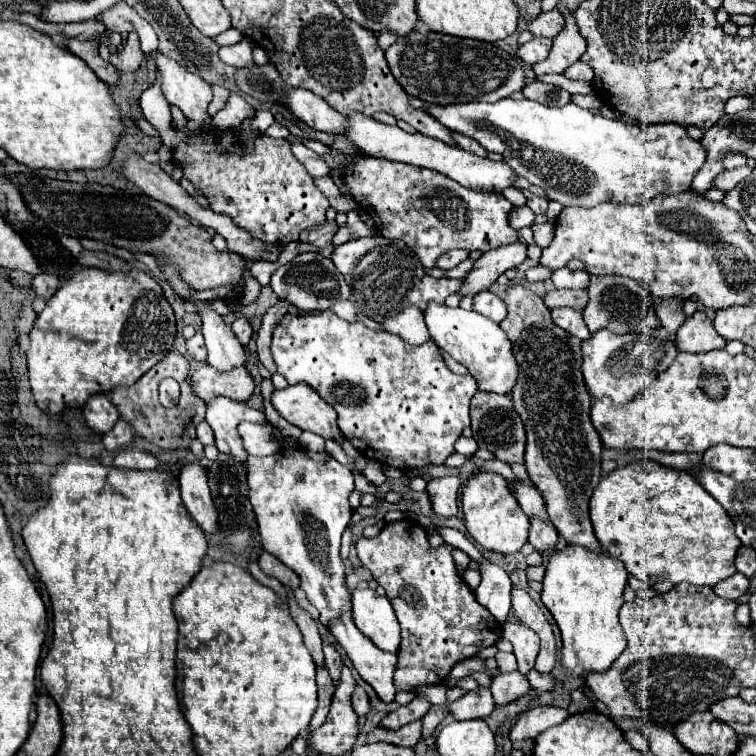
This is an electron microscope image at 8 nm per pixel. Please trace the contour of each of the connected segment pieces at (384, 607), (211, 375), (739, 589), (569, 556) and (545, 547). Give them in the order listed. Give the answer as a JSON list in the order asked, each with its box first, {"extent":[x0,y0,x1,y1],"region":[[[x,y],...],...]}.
[{"extent":[352,589,400,653],"region":[[[356,589],[352,593],[352,605],[356,627],[370,637],[378,649],[396,653],[400,645],[400,625],[390,601],[374,589]]]},{"extent":[190,363,254,403],"region":[[[204,363],[202,367],[198,367],[198,371],[190,375],[190,387],[198,397],[202,397],[202,401],[224,395],[232,401],[242,403],[254,393],[254,381],[244,365],[238,369],[230,369],[230,373],[218,373],[218,369]]]},{"extent":[714,573,750,599],"region":[[[736,573],[726,581],[714,585],[714,593],[718,593],[718,597],[722,599],[740,599],[748,589],[750,589],[750,581],[742,573]]]},{"extent":[542,545,628,677],"region":[[[566,545],[564,551],[552,553],[542,583],[542,603],[556,619],[562,635],[560,663],[564,673],[568,677],[584,677],[586,673],[604,673],[610,669],[626,649],[618,616],[628,583],[628,571],[622,561],[606,553],[598,555],[582,547]]]},{"extent":[528,519,558,553],"region":[[[532,519],[532,525],[530,525],[530,537],[528,537],[528,543],[544,553],[544,551],[552,551],[556,547],[556,541],[558,541],[558,533],[554,531],[554,525],[550,521],[540,521],[540,519]]]}]

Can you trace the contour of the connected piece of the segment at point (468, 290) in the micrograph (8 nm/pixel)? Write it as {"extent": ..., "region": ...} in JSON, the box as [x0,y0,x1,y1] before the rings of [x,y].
{"extent":[462,241,526,295],"region":[[[516,241],[510,243],[506,247],[498,247],[498,249],[490,249],[488,253],[484,253],[472,267],[472,271],[466,275],[464,279],[464,287],[462,287],[462,295],[476,295],[480,291],[490,289],[492,283],[496,283],[496,279],[512,267],[518,267],[524,259],[526,259],[526,243]]]}

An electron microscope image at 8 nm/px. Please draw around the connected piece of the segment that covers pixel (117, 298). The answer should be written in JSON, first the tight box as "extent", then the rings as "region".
{"extent":[28,267,174,415],"region":[[[84,267],[58,287],[30,329],[28,373],[34,399],[40,409],[58,415],[62,413],[64,405],[80,407],[94,393],[108,393],[114,387],[128,387],[172,351],[174,337],[174,311],[164,297],[160,283],[150,273],[138,267],[132,267],[128,273],[106,273],[104,269]]]}

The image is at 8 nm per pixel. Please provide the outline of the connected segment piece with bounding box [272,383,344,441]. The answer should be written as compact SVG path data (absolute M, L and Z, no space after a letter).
M306 383L274 389L272 405L288 423L304 431L318 433L324 439L344 439L336 425L336 411Z

